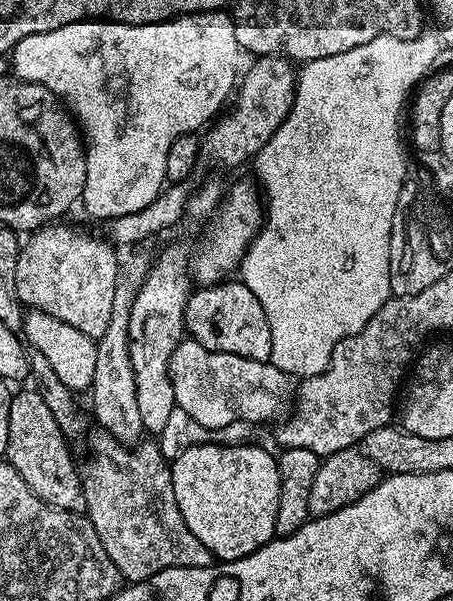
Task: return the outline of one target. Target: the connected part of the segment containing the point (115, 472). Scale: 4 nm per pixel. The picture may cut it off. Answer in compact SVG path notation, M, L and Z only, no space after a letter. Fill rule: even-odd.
M104 431L90 436L89 458L85 466L80 466L81 486L85 496L84 512L89 522L95 527L95 535L99 535L99 543L111 555L111 563L120 571L126 582L145 581L151 575L163 571L167 567L210 567L215 558L195 535L183 523L183 515L179 515L179 507L175 503L175 487L171 483L170 462L161 454L160 444L153 439L145 439L130 447L121 445Z

